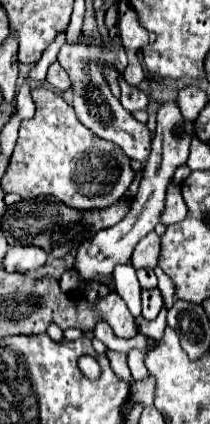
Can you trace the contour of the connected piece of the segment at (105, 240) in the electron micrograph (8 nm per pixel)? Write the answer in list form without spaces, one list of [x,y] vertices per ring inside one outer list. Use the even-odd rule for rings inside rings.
[[[168,100],[162,102],[160,110],[158,110],[158,124],[156,124],[156,132],[152,138],[152,152],[148,156],[148,160],[144,162],[144,176],[140,182],[140,190],[134,198],[134,204],[130,208],[130,212],[126,214],[126,220],[114,224],[112,228],[106,228],[102,232],[98,232],[92,240],[84,242],[78,248],[78,258],[74,264],[74,270],[78,270],[82,280],[94,280],[94,282],[106,282],[108,276],[112,274],[116,264],[128,264],[132,250],[136,248],[136,244],[154,230],[154,226],[160,222],[160,212],[164,208],[164,196],[166,196],[166,188],[174,176],[174,170],[180,164],[186,164],[188,158],[188,148],[190,148],[190,140],[194,138],[194,122],[186,120],[178,108],[176,102]]]

